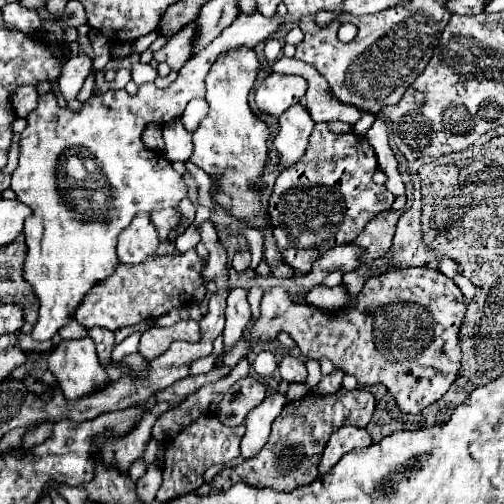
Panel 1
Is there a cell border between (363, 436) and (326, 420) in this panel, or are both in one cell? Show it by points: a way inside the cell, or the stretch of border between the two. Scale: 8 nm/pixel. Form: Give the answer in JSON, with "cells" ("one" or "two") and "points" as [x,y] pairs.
{"cells":"two","points":[[319,475],[317,465],[331,433],[345,425],[365,428]]}

